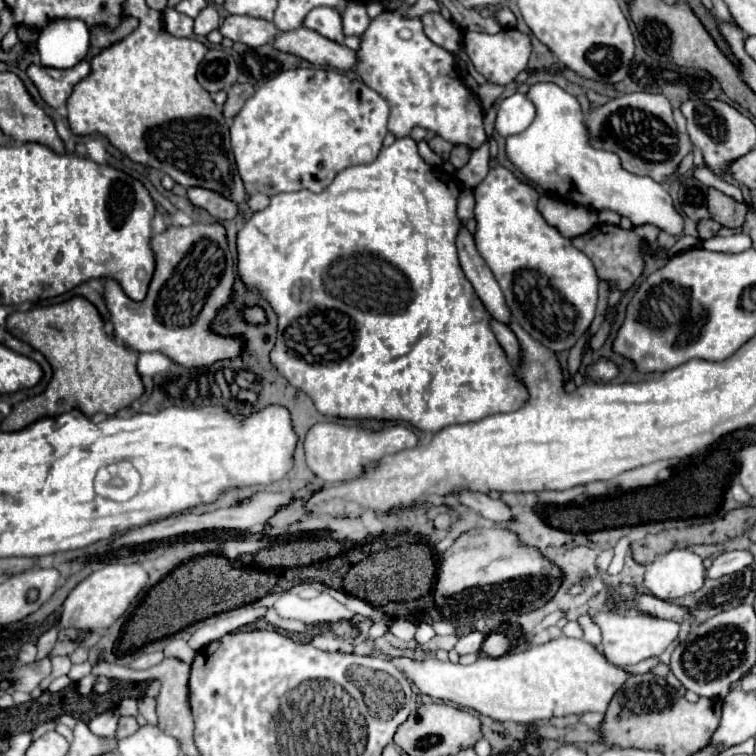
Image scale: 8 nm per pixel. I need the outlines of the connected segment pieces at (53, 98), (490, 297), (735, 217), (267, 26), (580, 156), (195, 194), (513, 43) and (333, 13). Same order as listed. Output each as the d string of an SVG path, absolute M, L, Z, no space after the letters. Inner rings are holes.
M83 60L77 66L67 68L67 70L29 66L27 74L35 82L41 98L49 106L63 108L67 104L67 98L71 96L71 92L75 88L75 84L91 74L91 64L89 64L89 60Z
M465 226L461 228L461 232L457 236L457 250L459 250L461 268L467 276L467 280L471 282L477 298L483 302L485 310L491 316L495 316L495 320L509 326L511 312L507 308L505 296L503 296L493 272L487 268L487 264L479 256L479 252L475 248L475 242L473 242L473 236L467 232Z
M709 188L709 214L713 220L717 220L721 226L727 228L741 228L745 224L745 214L747 214L747 204L739 204L733 198L721 194L719 190Z
M227 16L225 22L219 28L219 32L233 42L243 42L251 48L265 46L275 40L279 30L273 22L251 18L251 16Z
M549 82L533 84L527 96L535 104L537 116L525 132L507 138L507 156L527 180L541 184L545 192L553 194L557 190L553 188L553 178L559 178L563 188L557 192L567 200L591 206L593 210L615 210L629 218L633 226L653 224L671 236L683 234L683 216L675 210L673 200L663 184L651 180L649 176L637 176L623 170L613 152L595 150L589 146L587 126L575 96Z
M189 188L187 190L187 198L195 206L207 210L217 220L231 220L239 212L239 208L231 200L225 200L223 196L219 196L215 192L209 192L205 188Z
M503 28L497 34L483 34L483 32L465 32L463 34L463 50L471 58L475 70L483 74L489 82L507 86L515 82L517 74L527 70L529 56L531 56L531 40L525 32L517 28Z
M319 6L319 8L313 8L305 20L303 20L303 26L319 32L321 36L329 38L329 40L335 40L339 44L343 44L345 36L343 36L343 28L341 28L341 12L337 8L331 8L331 6Z

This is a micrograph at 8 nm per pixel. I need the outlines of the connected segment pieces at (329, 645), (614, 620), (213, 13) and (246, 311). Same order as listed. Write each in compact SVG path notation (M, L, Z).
M319 634L313 638L313 646L317 646L319 650L339 650L339 652L351 652L353 646L343 640L343 638L335 638L333 634Z
M599 612L595 616L597 624L603 630L603 652L609 662L617 666L633 666L645 658L661 656L667 646L679 636L681 624L673 620L663 618L651 618L651 616L639 616L639 614L619 614L619 612Z
M209 4L205 10L199 12L199 16L195 18L195 34L197 36L207 36L211 30L219 28L219 14L217 10Z
M245 306L243 308L243 322L247 324L267 324L267 316L265 316L265 310L261 306Z

